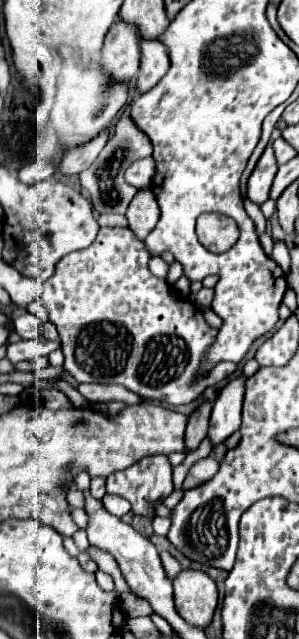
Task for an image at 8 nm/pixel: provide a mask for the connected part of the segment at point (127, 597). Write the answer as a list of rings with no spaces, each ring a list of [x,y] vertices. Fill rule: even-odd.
[[[123,592],[119,594],[119,602],[121,602],[121,610],[127,614],[127,616],[149,616],[153,612],[151,604],[143,598],[139,598],[137,594],[133,592]]]

